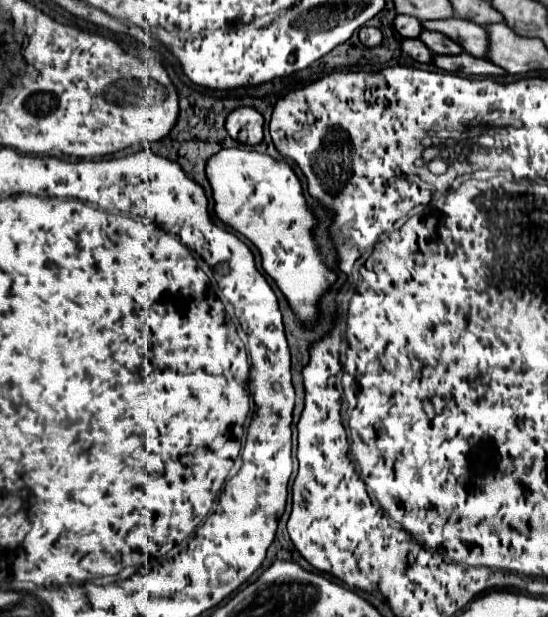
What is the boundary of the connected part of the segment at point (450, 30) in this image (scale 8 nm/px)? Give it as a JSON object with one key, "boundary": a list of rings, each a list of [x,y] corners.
{"boundary":[[[451,17],[451,19],[441,19],[441,21],[425,21],[423,27],[429,31],[439,31],[439,33],[447,35],[449,39],[455,39],[455,43],[459,43],[467,53],[471,53],[475,57],[487,55],[487,47],[489,47],[487,29],[477,23],[471,23],[471,21],[459,19],[459,17]]]}

